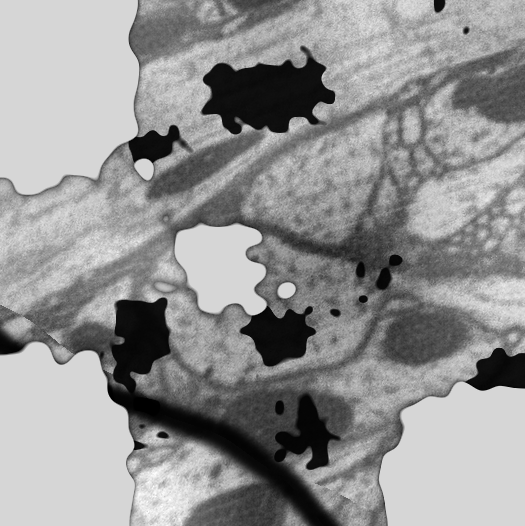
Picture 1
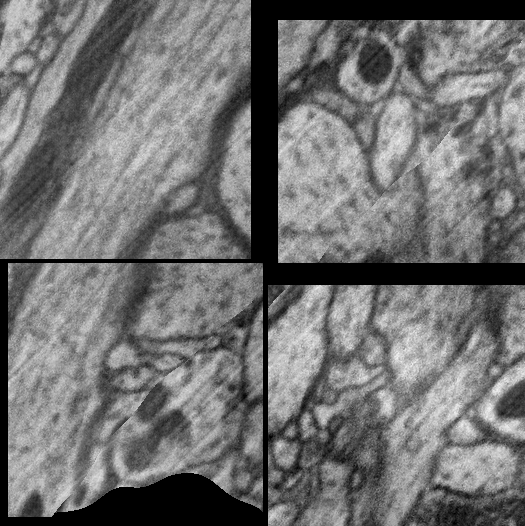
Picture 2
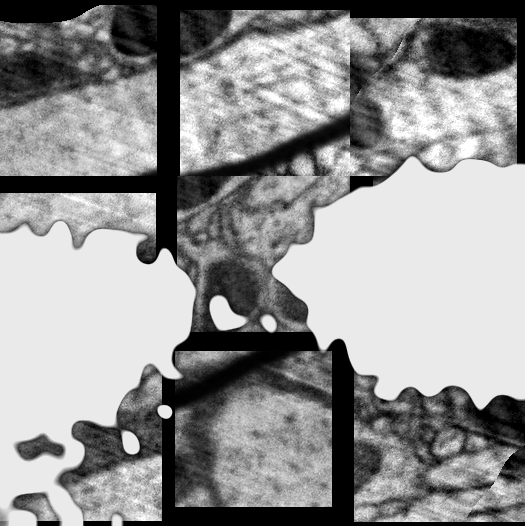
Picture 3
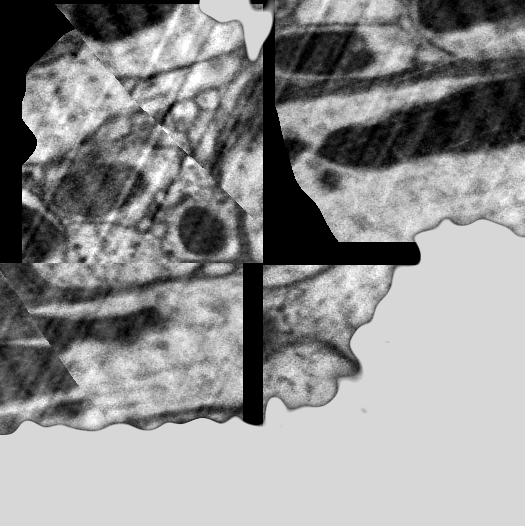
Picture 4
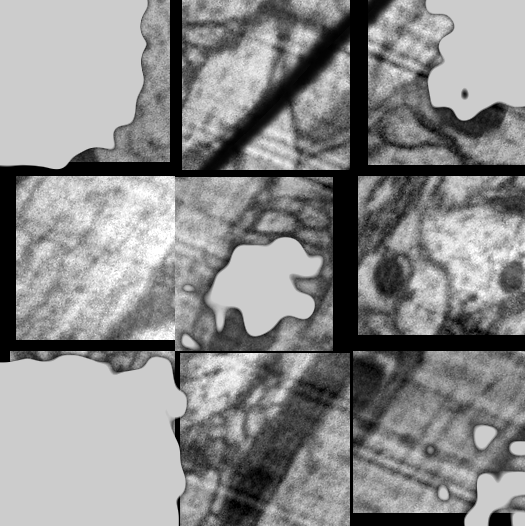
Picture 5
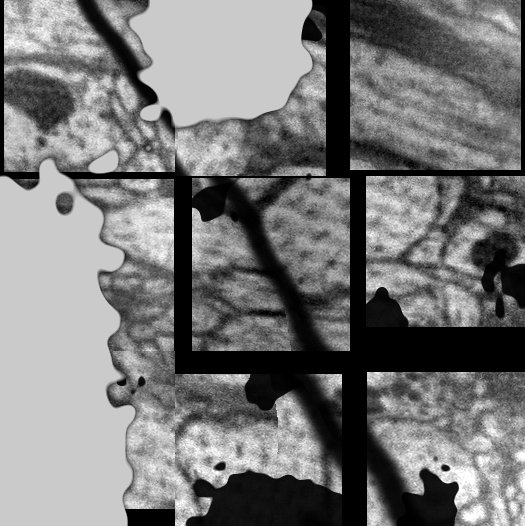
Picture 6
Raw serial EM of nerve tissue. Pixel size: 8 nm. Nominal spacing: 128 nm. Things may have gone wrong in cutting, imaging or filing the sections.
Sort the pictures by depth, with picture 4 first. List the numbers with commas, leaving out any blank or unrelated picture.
4, 3, 1, 5, 2, 6

